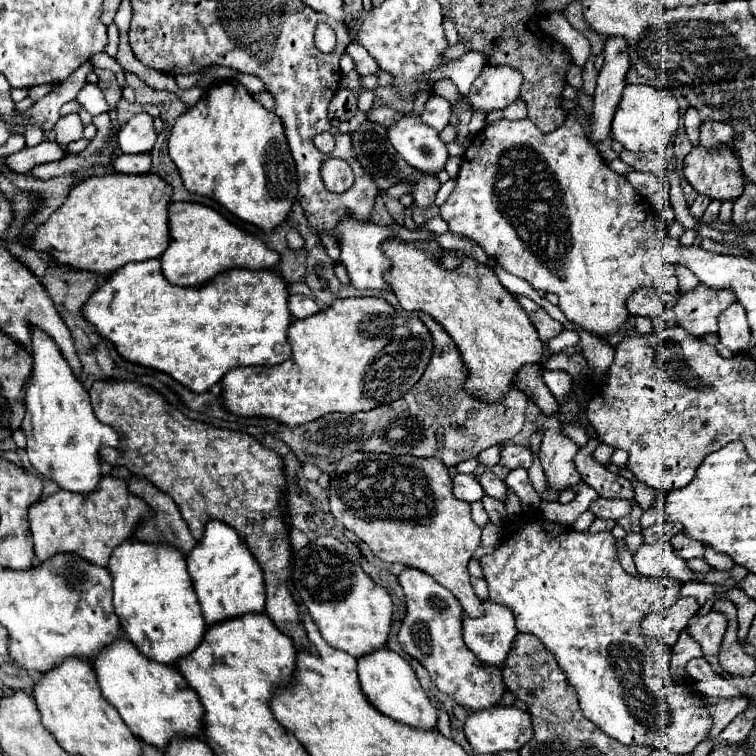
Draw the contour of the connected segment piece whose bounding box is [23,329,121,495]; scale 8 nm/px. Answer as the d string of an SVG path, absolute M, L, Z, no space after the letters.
M39 329L31 331L33 337L33 373L27 381L25 389L25 419L23 419L23 433L27 437L27 455L31 465L47 479L53 479L59 489L73 491L73 493L93 493L97 491L101 475L101 447L119 447L119 437L107 425L101 425L91 409L89 393L85 391L83 383L73 375L67 361L57 351L57 345L51 337L41 333Z

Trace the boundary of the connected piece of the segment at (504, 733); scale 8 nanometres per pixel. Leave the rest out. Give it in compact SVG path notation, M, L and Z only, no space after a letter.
M493 705L489 709L479 709L469 713L465 719L465 737L471 745L471 749L477 755L487 755L487 753L499 753L499 751L519 751L531 737L533 737L533 727L531 727L531 717L527 711L517 709L515 705Z

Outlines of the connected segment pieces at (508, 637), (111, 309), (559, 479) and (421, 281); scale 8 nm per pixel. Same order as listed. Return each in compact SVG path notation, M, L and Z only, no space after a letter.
M483 601L483 605L485 617L463 619L463 639L481 663L503 669L519 633L515 627L515 617L509 609L493 601Z
M149 259L127 263L111 273L81 307L81 317L85 317L103 339L111 341L125 361L157 369L171 375L189 391L205 393L235 367L273 367L291 357L291 345L287 343L287 327L291 323L287 299L287 285L275 271L231 269L199 287L175 287L165 281L159 259Z
M555 415L537 417L539 429L543 429L543 443L539 449L539 459L547 479L547 491L541 495L543 501L557 501L559 491L581 483L581 475L573 465L577 445L561 433L561 423Z
M423 239L423 241L383 241L383 251L391 259L391 271L385 273L385 279L391 281L391 289L399 299L399 305L405 311L423 311L429 313L453 339L459 357L467 371L465 391L483 401L483 403L499 403L503 401L505 393L515 385L515 377L523 365L535 365L541 359L541 341L537 337L537 331L533 329L533 323L529 317L525 317L519 301L501 285L497 277L485 265L475 263L473 259L465 257L463 265L457 271L447 271L437 263L437 251L439 245L435 241Z

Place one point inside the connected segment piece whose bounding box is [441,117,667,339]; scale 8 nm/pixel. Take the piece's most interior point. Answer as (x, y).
(545, 204)

